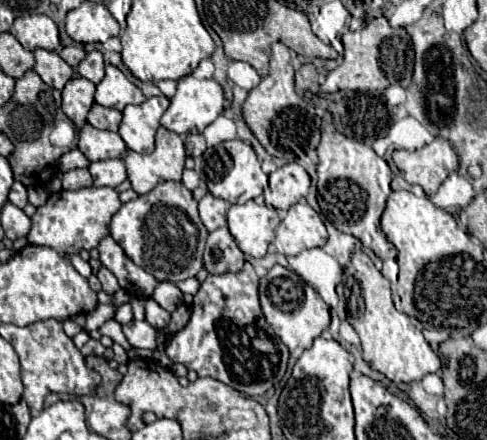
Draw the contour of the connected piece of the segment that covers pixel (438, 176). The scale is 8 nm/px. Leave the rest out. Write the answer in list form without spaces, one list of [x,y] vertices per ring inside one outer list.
[[[435,138],[431,144],[409,152],[395,150],[393,162],[409,184],[419,184],[427,196],[433,196],[443,180],[459,168],[459,158],[445,138]]]

